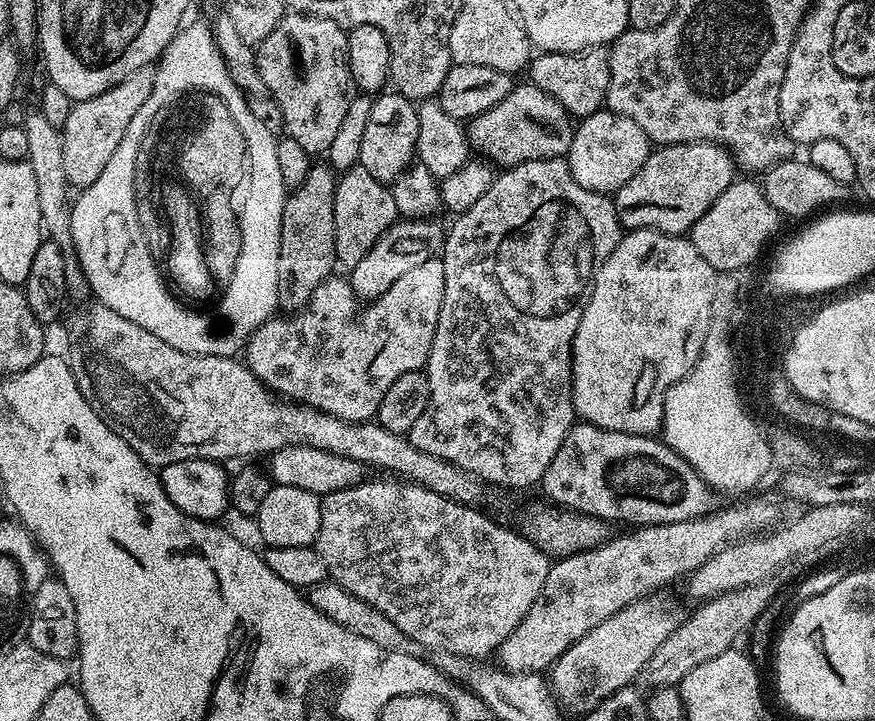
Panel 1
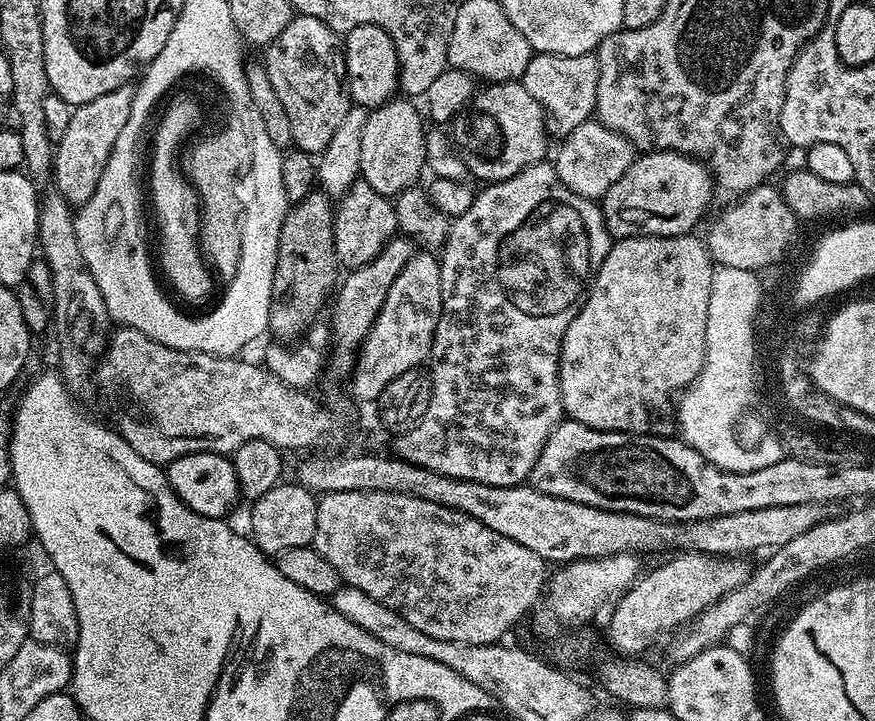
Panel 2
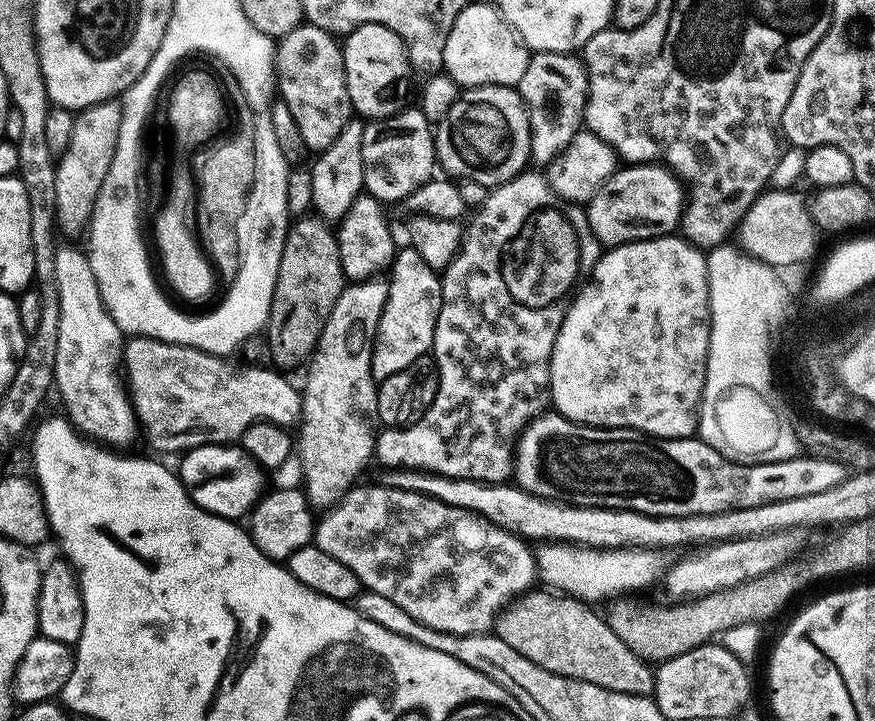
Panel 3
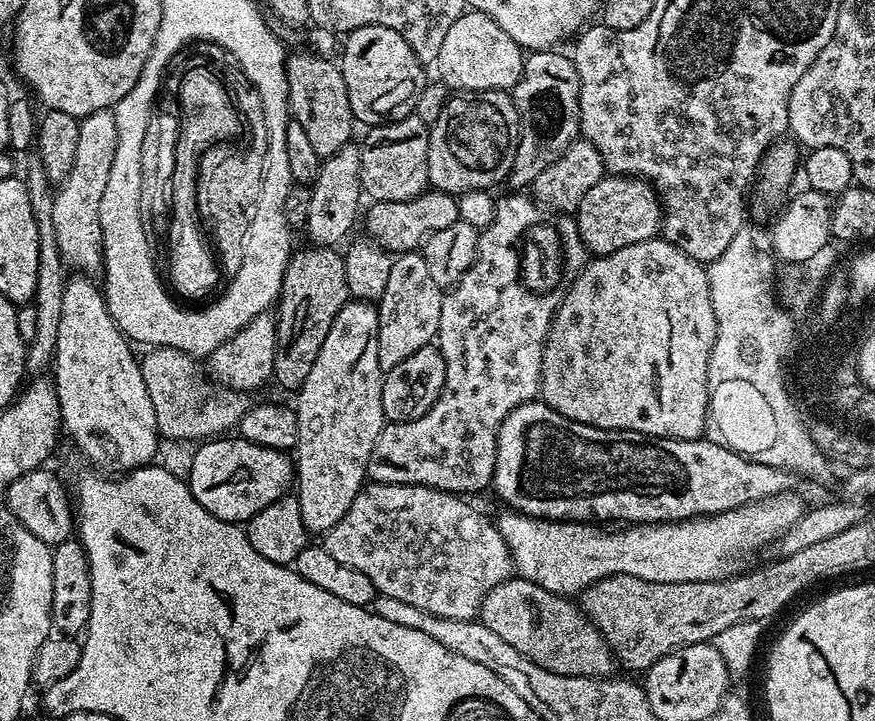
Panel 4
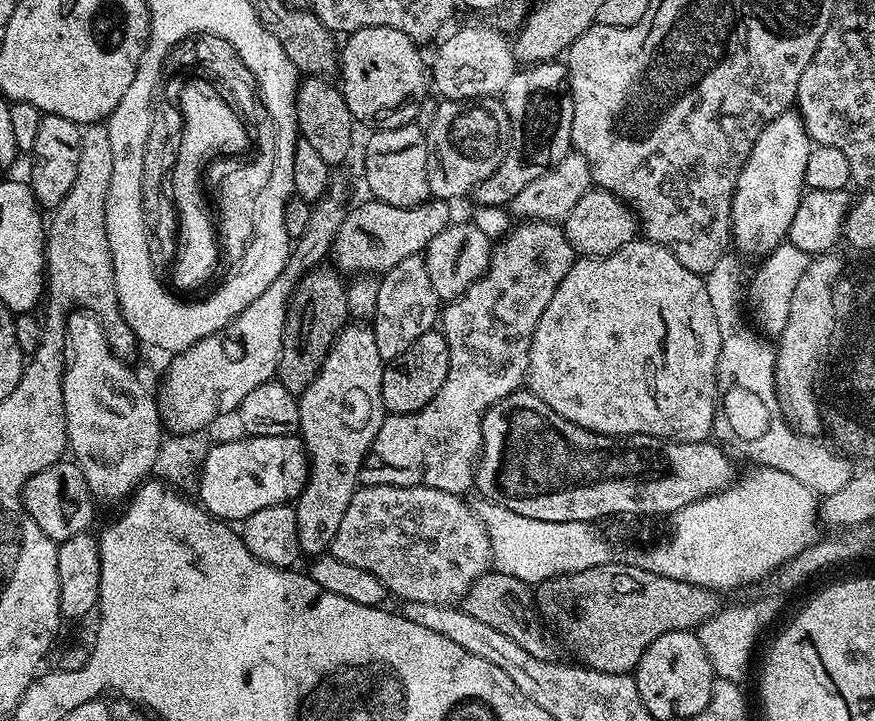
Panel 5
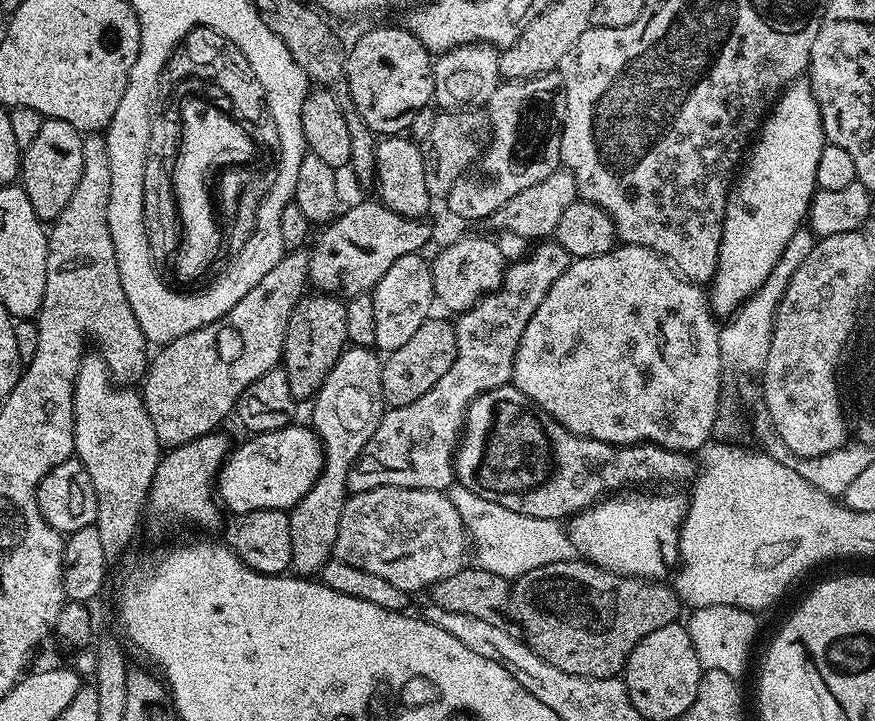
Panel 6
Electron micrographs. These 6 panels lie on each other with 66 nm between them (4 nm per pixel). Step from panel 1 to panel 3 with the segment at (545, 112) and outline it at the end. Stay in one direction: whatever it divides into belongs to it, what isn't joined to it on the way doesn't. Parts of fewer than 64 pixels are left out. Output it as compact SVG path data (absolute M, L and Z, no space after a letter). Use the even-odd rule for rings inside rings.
M491 84L461 91L454 106L435 125L434 135L437 165L457 181L473 180L488 190L513 180L532 159L530 118L516 88Z

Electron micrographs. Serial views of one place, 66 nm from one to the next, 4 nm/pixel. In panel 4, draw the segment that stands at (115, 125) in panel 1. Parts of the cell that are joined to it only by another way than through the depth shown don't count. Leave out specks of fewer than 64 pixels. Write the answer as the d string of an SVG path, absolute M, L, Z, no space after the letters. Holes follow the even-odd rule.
M98 110L79 121L78 142L74 146L74 166L67 178L59 181L53 198L54 235L65 269L75 270L80 274L101 271L104 254L100 207L106 182L110 178L110 166L114 166L116 147L118 126L114 126L114 114L111 110Z

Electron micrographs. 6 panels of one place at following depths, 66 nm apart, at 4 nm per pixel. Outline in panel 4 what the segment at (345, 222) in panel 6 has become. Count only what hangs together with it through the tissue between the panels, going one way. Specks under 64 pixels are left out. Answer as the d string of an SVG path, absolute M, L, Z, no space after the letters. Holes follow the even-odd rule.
M426 190L402 202L377 200L369 205L362 216L362 228L364 224L365 230L369 232L367 235L381 248L393 254L419 249L430 234L446 230L446 226L454 226L454 222L461 219L460 201L450 192Z

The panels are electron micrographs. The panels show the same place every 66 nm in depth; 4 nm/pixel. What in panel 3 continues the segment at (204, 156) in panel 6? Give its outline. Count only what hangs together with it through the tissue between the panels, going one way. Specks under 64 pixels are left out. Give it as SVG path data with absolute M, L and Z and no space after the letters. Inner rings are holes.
M196 68L188 72L172 88L172 97L168 100L168 124L172 127L172 160L170 156L170 175L166 180L168 201L156 220L156 248L160 251L160 264L164 267L164 276L168 279L167 287L177 292L184 300L208 300L218 288L218 277L204 249L198 243L196 231L196 182L192 175L193 165L188 155L205 147L220 128L224 120L224 96L220 93L220 84L208 72Z

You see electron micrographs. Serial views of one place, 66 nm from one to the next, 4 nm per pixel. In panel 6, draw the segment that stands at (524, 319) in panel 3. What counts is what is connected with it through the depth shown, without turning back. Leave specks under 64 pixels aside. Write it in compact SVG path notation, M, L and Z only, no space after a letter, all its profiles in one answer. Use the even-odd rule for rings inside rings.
M545 239L537 243L523 258L505 267L504 281L495 292L485 294L470 311L459 313L455 317L456 357L450 370L446 370L446 374L442 374L442 378L438 378L438 382L434 382L434 386L430 386L430 390L426 390L426 394L422 394L418 402L410 402L410 406L398 406L385 411L378 430L374 430L370 438L367 449L361 452L359 458L350 466L349 493L365 492L386 486L417 488L431 492L444 492L452 487L456 446L464 431L468 403L486 390L501 388L503 384L511 381L514 358L522 342L522 330L526 330L526 322L530 322L534 310L538 310L542 298L548 293L550 286L554 286L556 279L566 271L569 263L568 251L556 243L555 239Z

